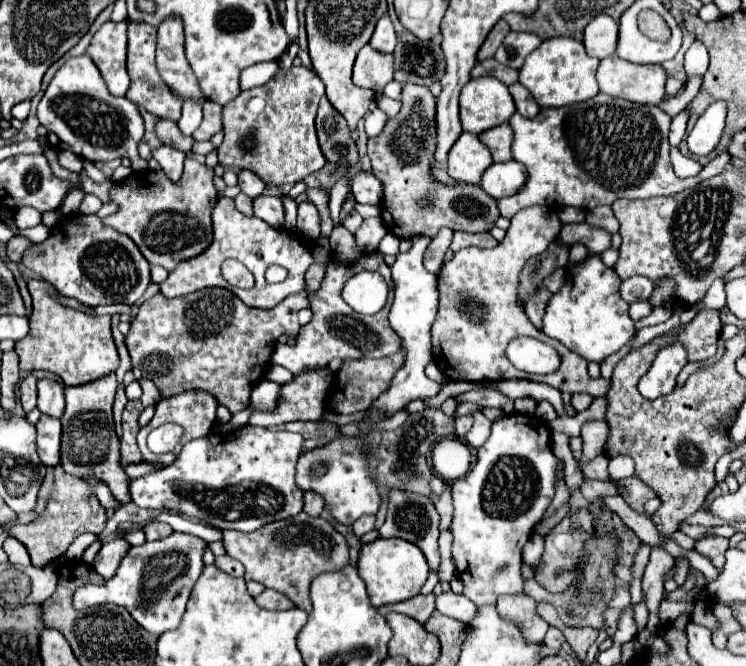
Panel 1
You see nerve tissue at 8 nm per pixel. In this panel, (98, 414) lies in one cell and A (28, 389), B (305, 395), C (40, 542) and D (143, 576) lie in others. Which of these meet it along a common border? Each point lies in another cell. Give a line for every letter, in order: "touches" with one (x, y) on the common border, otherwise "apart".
A: apart
B: apart
C: touches (69, 473)
D: apart

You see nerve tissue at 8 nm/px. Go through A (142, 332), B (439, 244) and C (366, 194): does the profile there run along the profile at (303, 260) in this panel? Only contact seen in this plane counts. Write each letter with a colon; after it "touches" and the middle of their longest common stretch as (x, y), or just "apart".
A: touches (232, 293)
B: apart
C: apart

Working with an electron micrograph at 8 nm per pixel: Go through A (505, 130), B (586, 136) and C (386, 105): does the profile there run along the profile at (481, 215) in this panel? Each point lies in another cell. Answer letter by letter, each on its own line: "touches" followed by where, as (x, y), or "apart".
A: apart
B: touches (497, 207)
C: touches (399, 111)

